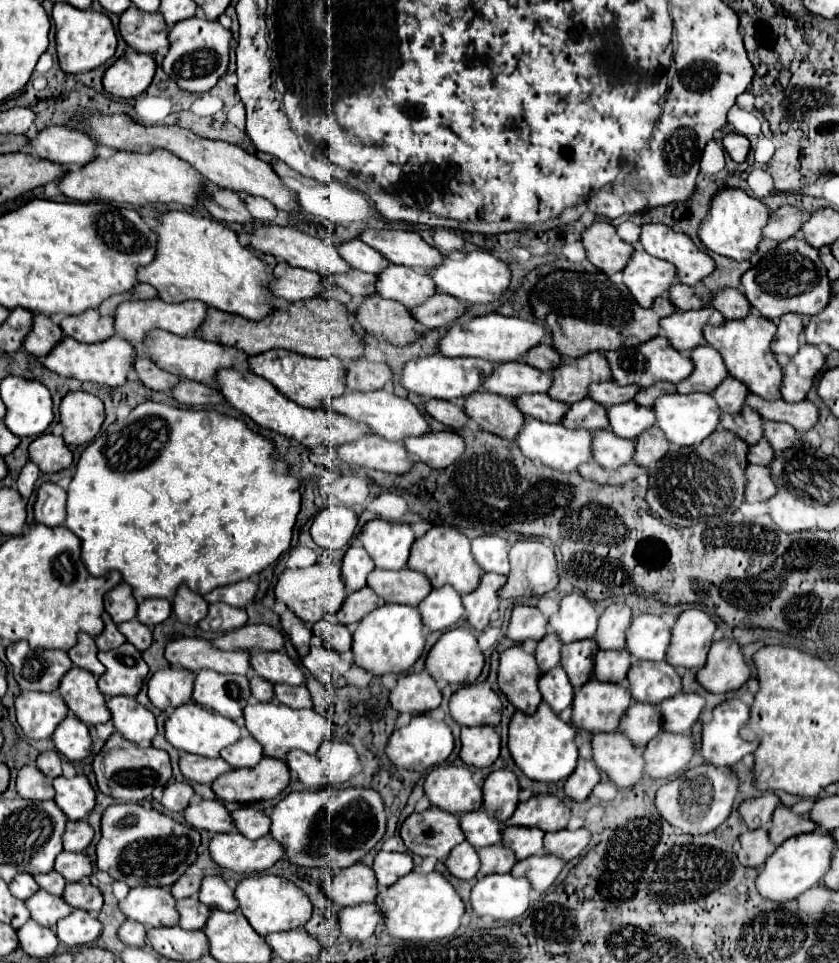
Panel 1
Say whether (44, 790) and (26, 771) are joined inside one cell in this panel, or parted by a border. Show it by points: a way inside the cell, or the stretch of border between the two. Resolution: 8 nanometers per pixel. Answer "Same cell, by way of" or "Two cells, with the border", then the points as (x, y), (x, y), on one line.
Same cell, by way of (39, 780)

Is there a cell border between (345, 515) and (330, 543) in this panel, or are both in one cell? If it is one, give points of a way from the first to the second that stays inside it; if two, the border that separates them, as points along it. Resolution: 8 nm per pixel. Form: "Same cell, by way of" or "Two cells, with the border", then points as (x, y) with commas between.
Same cell, by way of (333, 545)

